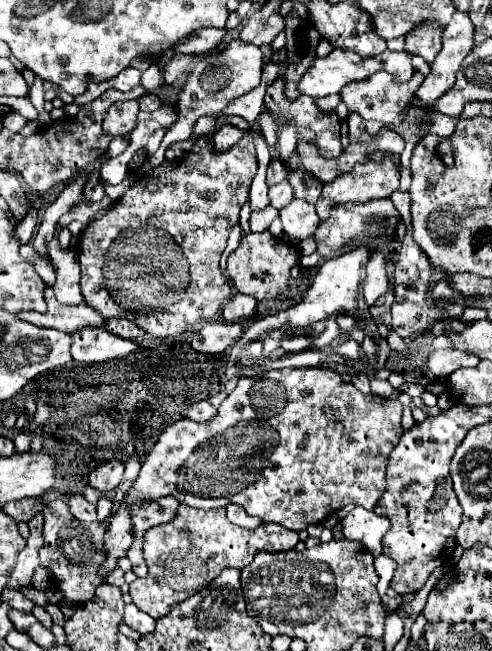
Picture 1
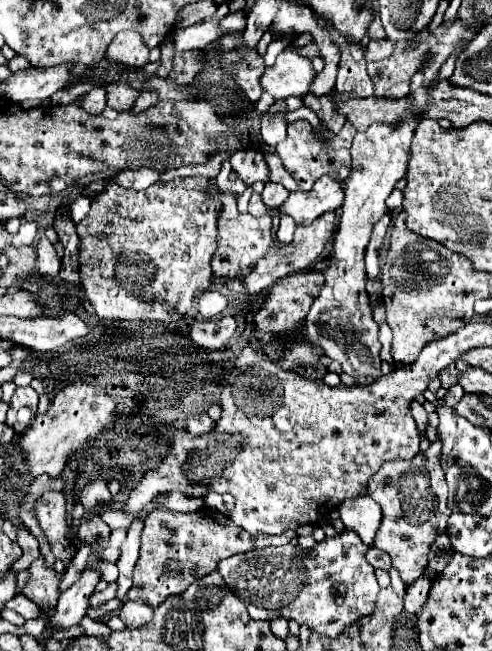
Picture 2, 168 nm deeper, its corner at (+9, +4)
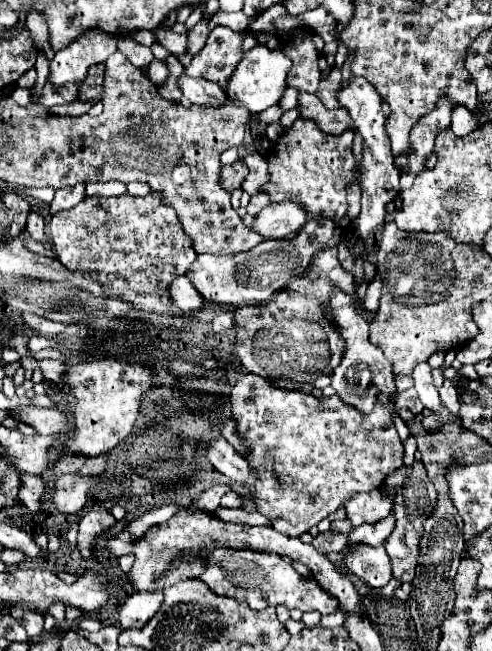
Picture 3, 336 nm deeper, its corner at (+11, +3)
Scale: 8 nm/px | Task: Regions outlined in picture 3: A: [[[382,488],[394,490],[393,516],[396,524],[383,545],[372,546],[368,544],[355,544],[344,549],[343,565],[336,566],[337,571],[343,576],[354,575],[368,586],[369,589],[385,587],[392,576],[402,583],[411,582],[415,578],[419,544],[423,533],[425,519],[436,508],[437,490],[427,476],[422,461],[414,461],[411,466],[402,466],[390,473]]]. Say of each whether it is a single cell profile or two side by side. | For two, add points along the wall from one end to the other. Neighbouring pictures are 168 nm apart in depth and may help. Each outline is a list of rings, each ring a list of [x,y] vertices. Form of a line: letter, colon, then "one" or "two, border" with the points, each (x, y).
A: two, border (383, 545), (391, 563), (392, 575)

